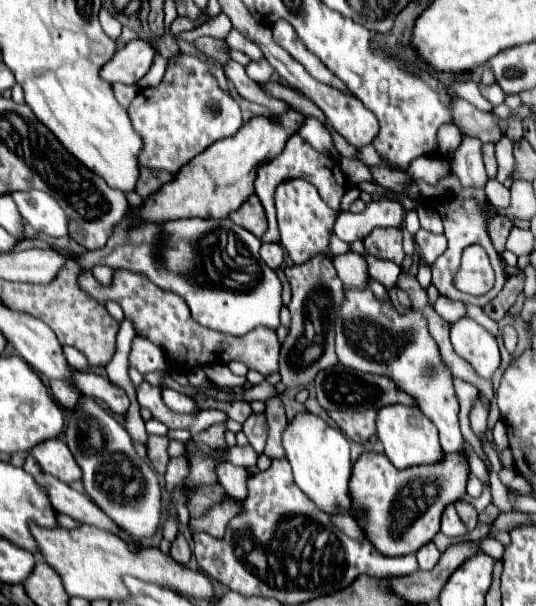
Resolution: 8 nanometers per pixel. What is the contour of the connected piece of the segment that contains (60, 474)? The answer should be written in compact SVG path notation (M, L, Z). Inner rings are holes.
M48 439L32 449L34 459L40 463L42 471L54 475L64 483L78 481L82 477L78 463L74 461L68 445L62 439Z

